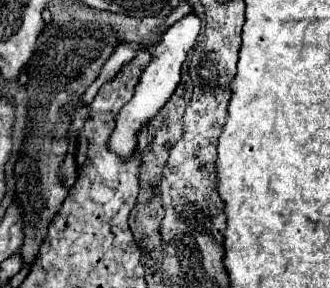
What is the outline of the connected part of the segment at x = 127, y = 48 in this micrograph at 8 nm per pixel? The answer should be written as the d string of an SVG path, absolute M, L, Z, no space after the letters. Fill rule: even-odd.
M122 43L116 47L113 55L103 66L98 78L83 94L82 99L85 105L91 103L101 86L115 77L119 72L118 70L136 56L137 51L132 48L130 44L131 43Z

